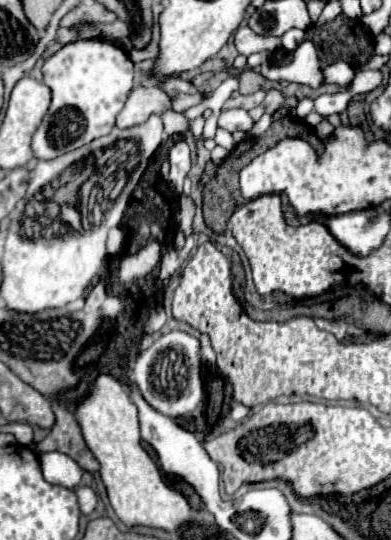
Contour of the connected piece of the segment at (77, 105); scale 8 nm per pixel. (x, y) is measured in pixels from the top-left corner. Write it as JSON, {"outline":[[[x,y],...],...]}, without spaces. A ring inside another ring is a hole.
{"outline":[[[76,40],[52,54],[44,66],[44,82],[52,90],[52,104],[32,138],[38,160],[54,160],[92,140],[110,134],[116,114],[134,86],[134,64],[116,44],[102,40]]]}

